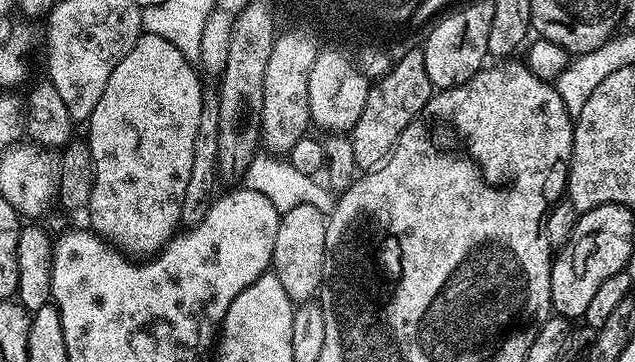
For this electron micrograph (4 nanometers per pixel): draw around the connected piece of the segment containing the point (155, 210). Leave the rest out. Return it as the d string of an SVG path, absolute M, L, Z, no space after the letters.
M144 33L135 42L135 46L131 46L127 58L123 58L119 62L119 66L115 66L115 70L111 70L111 78L107 78L107 86L103 90L103 95L99 98L99 103L95 105L95 110L89 115L87 121L87 127L89 127L87 143L93 159L93 189L87 205L89 220L93 223L90 224L92 231L96 232L106 244L133 258L149 258L160 252L173 239L181 223L180 206L183 203L183 192L187 187L187 182L190 181L195 134L198 133L199 114L202 113L203 103L201 97L203 85L201 85L200 78L197 77L198 69L196 67L193 69L189 64L192 64L190 57L183 55L171 42L167 42L165 38L159 38L153 33Z

